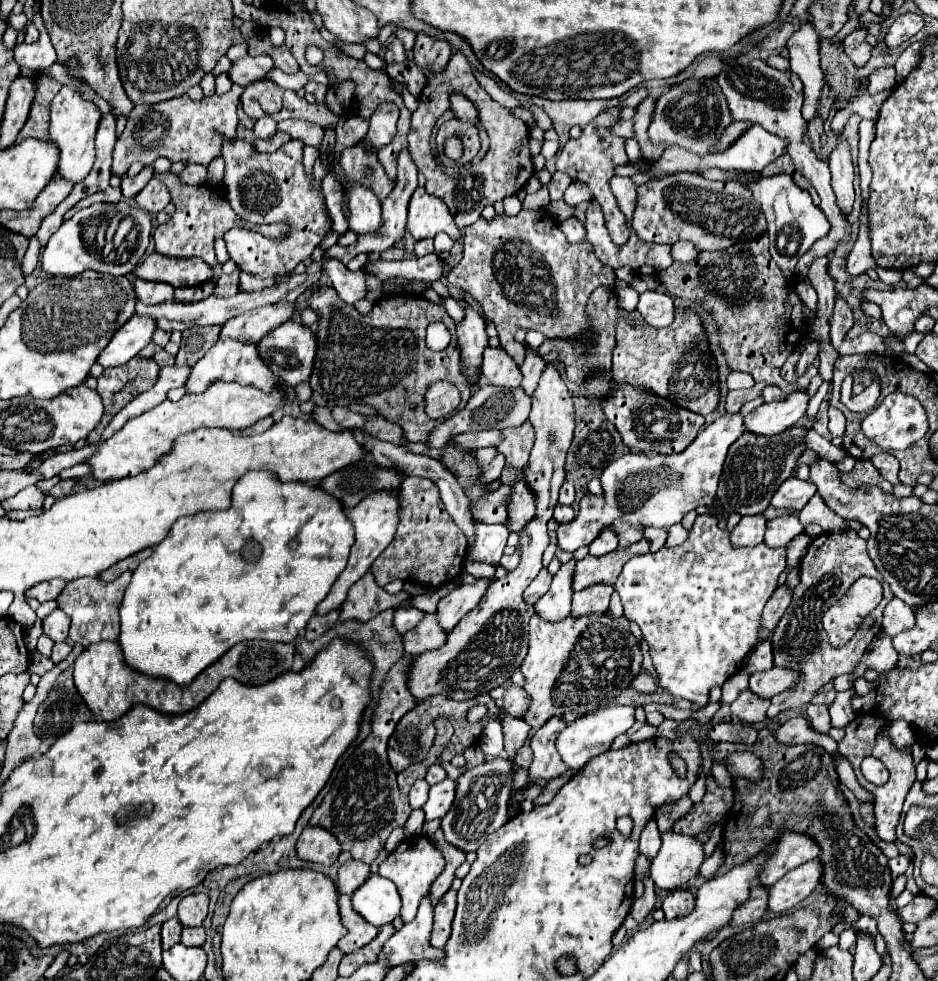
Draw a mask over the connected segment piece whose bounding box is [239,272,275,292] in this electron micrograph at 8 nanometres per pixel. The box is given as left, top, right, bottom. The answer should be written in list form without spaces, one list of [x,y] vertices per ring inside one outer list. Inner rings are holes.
[[[241,272],[241,280],[239,280],[241,290],[247,290],[247,292],[253,292],[253,290],[259,290],[259,288],[267,288],[267,286],[273,286],[273,284],[275,284],[275,280],[263,280],[259,276],[245,274],[245,272]]]

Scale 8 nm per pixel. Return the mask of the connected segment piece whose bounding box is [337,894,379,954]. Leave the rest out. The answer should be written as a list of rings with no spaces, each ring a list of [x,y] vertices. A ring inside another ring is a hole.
[[[341,894],[339,896],[339,910],[341,910],[341,920],[347,926],[347,936],[343,936],[337,944],[337,948],[345,954],[351,954],[359,948],[363,948],[365,944],[369,944],[375,936],[377,936],[377,928],[373,924],[369,924],[359,912],[355,912],[351,908],[351,896],[349,894]]]

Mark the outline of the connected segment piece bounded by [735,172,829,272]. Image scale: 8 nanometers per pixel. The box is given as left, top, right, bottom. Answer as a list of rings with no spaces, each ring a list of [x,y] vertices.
[[[739,172],[741,176],[747,178],[747,182],[741,182],[735,178],[735,182],[743,184],[749,192],[751,198],[761,206],[761,210],[765,212],[767,218],[767,234],[771,240],[769,252],[771,258],[779,264],[779,268],[785,268],[783,272],[793,272],[797,258],[807,252],[807,248],[823,238],[823,234],[827,234],[827,218],[821,212],[819,206],[813,204],[811,196],[807,190],[799,188],[791,176],[787,174],[775,174],[775,176],[761,176],[759,172]]]

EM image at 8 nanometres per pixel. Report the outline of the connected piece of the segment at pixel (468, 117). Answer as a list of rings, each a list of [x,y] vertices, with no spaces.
[[[453,92],[449,96],[449,104],[451,104],[451,112],[455,114],[455,120],[459,120],[463,124],[471,124],[471,126],[475,126],[479,122],[479,112],[477,112],[475,104],[471,100],[467,100],[467,96],[463,96],[461,92]]]

